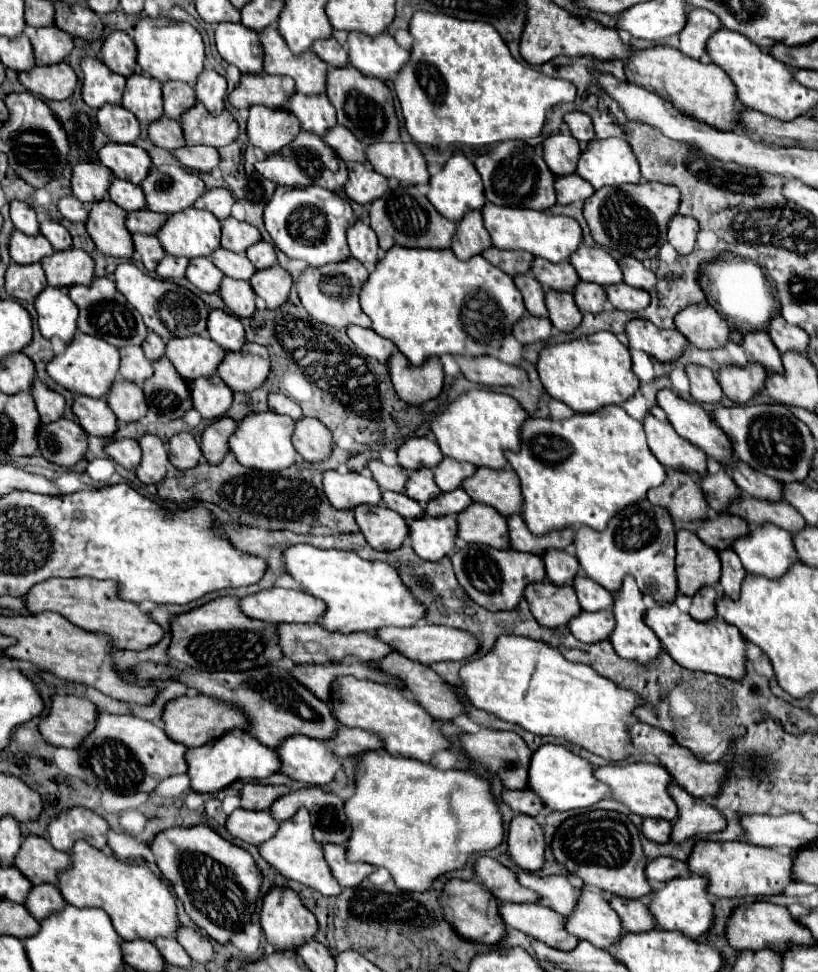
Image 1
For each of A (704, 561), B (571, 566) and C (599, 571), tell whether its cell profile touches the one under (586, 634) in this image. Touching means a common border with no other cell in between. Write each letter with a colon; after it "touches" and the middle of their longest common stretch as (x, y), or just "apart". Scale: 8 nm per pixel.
A: apart
B: apart
C: apart

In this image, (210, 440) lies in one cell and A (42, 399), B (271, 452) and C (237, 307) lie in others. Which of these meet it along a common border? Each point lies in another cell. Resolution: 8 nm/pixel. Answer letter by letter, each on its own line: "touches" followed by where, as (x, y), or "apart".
A: apart
B: touches (230, 436)
C: apart

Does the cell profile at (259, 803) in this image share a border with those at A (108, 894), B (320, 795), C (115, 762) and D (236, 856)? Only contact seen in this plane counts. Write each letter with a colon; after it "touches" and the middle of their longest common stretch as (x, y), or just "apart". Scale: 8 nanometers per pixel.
A: apart
B: touches (279, 798)
C: apart
D: apart

